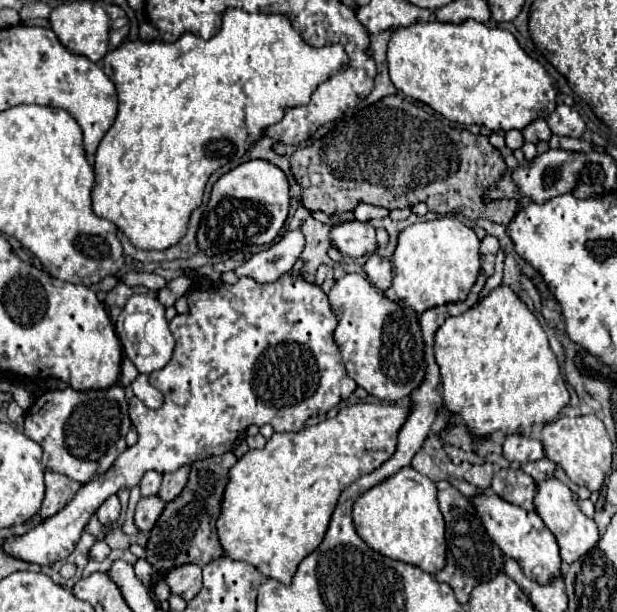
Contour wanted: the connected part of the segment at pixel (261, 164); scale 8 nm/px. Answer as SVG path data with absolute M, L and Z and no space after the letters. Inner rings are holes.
M261 159L247 161L221 175L211 189L207 209L197 229L197 245L209 259L251 245L271 243L285 225L289 211L289 183L285 173Z

